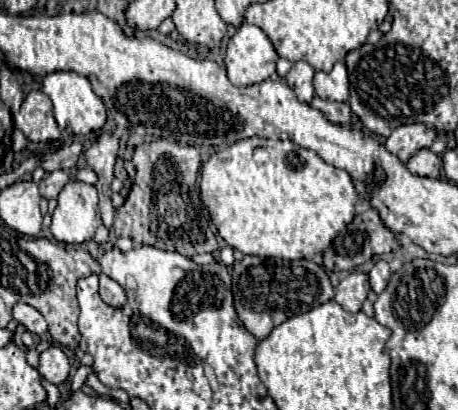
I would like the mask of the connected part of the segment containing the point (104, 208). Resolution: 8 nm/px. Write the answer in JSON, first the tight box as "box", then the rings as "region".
{"box":[85,134,119,228],"region":[[[113,134],[97,136],[97,140],[85,150],[85,162],[99,176],[95,188],[99,192],[99,212],[107,228],[113,226],[115,218],[115,210],[111,204],[111,180],[113,180],[113,164],[117,152],[119,152],[119,140]]]}

